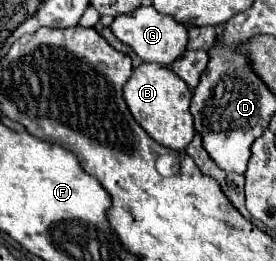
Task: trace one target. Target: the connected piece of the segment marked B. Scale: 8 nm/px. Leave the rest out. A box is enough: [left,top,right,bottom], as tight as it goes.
[124,63,194,151]

